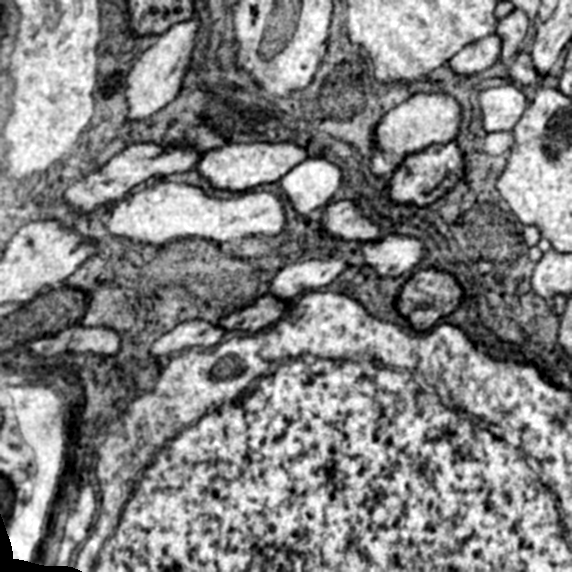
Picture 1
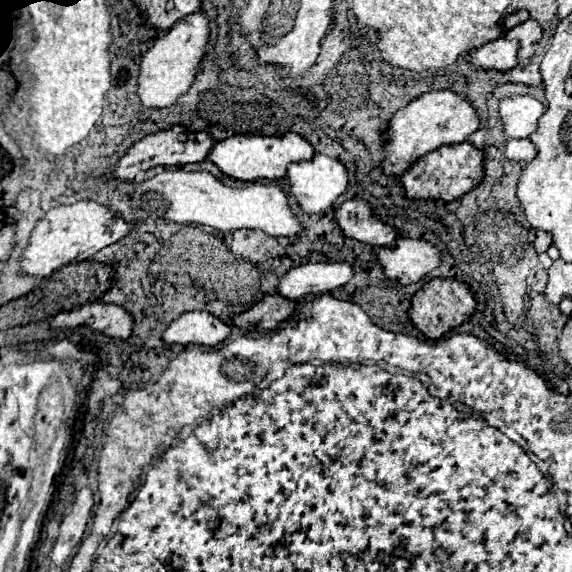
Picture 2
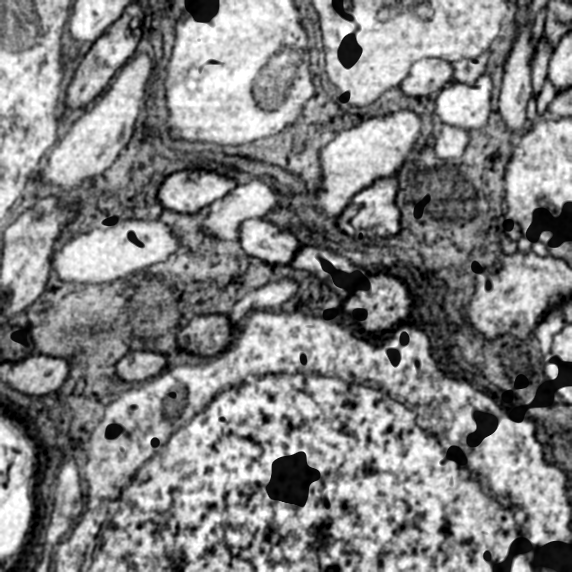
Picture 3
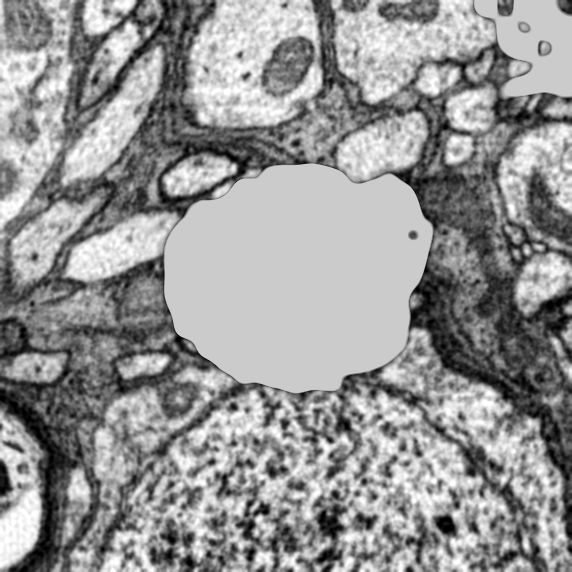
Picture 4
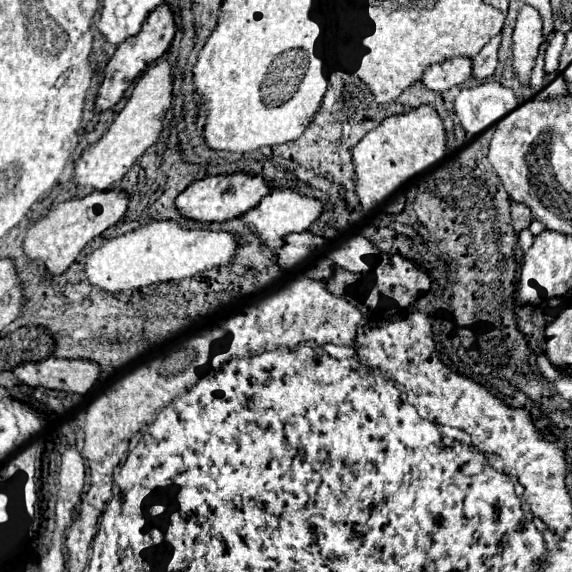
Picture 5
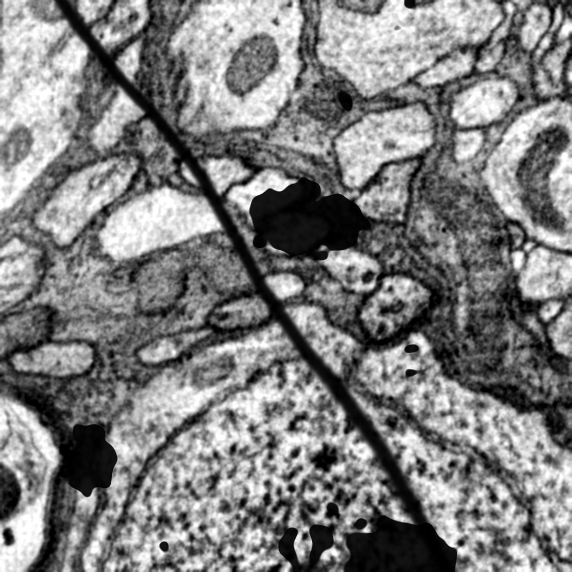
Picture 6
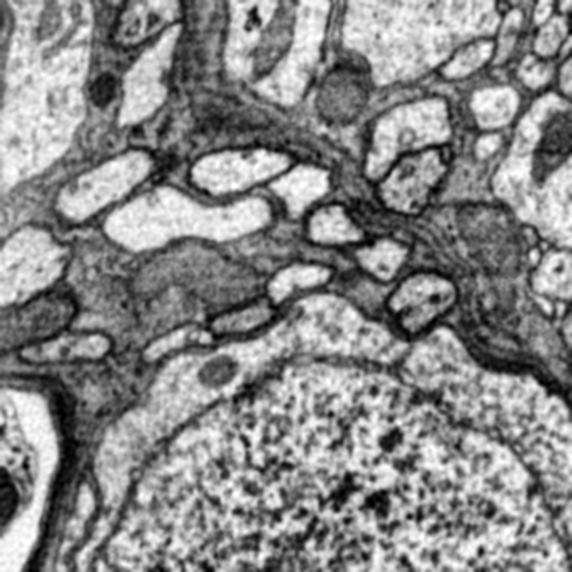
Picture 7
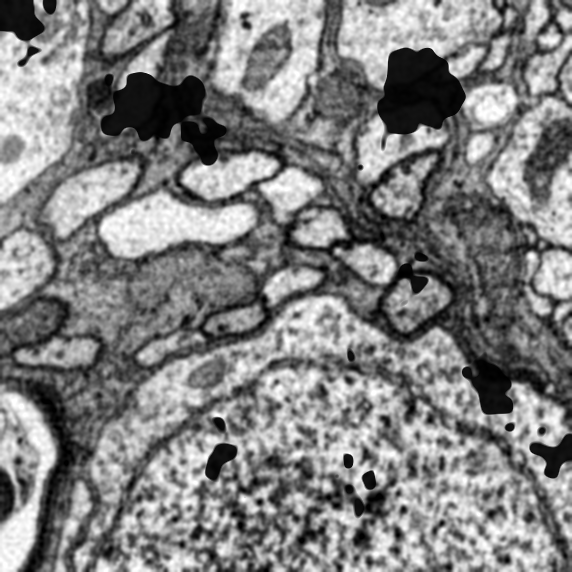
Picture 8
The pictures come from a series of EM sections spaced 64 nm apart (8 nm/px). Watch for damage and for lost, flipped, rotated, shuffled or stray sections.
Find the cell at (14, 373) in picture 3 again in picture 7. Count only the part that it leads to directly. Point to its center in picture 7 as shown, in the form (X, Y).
(70, 345)

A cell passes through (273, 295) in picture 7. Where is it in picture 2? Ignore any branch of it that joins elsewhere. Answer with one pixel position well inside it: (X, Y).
(312, 278)

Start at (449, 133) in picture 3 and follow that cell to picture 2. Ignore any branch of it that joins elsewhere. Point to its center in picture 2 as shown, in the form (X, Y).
(522, 151)

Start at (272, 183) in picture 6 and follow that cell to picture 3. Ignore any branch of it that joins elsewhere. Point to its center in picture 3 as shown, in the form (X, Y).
(252, 200)

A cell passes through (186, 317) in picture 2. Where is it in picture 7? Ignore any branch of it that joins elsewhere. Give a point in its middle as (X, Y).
(184, 336)

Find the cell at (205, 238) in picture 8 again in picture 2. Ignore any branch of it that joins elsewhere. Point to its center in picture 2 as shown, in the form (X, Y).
(189, 196)

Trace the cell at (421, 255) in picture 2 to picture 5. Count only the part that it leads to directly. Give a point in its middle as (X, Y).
(353, 253)

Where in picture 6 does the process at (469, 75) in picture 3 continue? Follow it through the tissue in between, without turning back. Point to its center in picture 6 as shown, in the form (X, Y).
(492, 54)

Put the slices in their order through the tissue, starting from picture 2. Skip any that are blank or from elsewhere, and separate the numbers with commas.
2, 1, 7, 8, 6, 5, 4, 3

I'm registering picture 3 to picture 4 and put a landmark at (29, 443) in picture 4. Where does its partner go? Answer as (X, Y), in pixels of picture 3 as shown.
(29, 446)

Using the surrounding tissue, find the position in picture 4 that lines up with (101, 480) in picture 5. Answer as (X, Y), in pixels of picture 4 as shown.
(111, 500)

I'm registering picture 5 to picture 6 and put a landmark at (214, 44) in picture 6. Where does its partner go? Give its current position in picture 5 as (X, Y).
(244, 58)

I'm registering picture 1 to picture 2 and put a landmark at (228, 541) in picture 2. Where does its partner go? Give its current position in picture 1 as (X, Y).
(219, 542)

